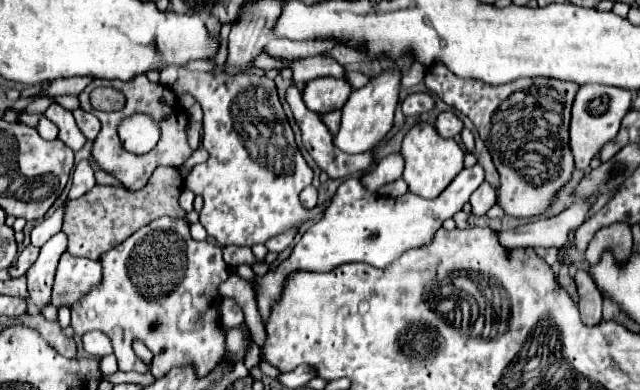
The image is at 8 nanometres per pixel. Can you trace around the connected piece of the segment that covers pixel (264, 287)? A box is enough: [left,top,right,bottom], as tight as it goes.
[255,164,483,320]

